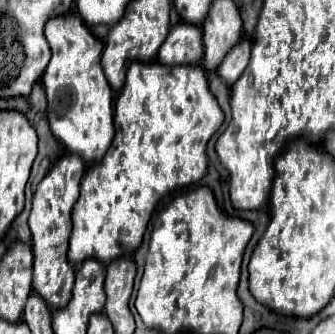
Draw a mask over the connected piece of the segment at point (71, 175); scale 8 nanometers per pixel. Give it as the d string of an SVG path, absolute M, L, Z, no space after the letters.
M66 154L62 156L44 180L38 184L32 212L30 212L30 230L32 230L32 252L34 252L34 280L32 288L38 292L52 308L64 308L72 296L74 288L74 266L68 262L68 240L70 240L70 212L78 200L80 180L84 176L84 162L80 156Z

